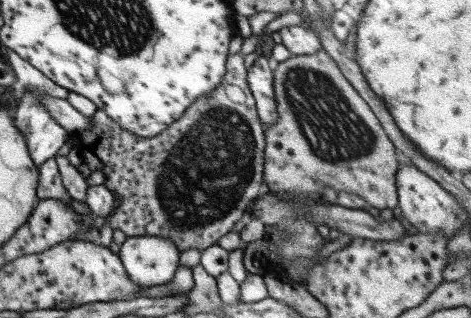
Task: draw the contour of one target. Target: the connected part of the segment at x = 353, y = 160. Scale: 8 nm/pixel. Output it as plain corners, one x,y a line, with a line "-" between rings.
321,48
312,55
290,56
275,63
273,68
273,96
277,118
263,128
264,191
322,201
322,188
355,193
366,201
367,207
393,209
397,206
395,171
399,166
394,146
380,129
376,117
360,95
338,70
337,63

